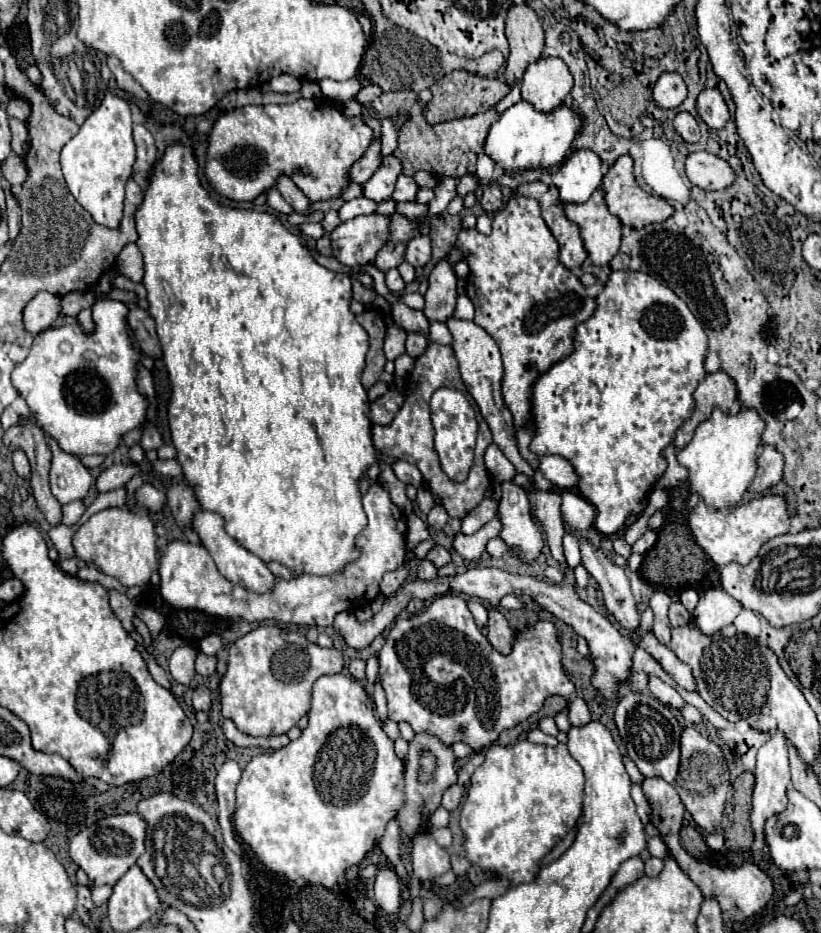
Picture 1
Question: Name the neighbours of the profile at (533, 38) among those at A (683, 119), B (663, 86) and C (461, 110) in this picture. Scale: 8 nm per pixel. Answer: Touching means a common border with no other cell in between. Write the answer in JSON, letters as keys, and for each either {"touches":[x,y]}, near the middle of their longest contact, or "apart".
{"A":"apart","B":"apart","C":{"touches":[505,81]}}

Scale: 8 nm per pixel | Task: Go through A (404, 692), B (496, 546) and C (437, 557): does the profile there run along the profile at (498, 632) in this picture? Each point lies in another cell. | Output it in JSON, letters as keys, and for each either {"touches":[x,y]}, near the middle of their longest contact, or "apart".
{"A":{"touches":[496,649]},"B":"apart","C":"apart"}

